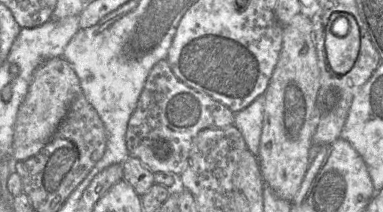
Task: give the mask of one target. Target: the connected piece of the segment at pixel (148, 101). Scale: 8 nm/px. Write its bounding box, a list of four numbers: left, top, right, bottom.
[126,59,235,176]

